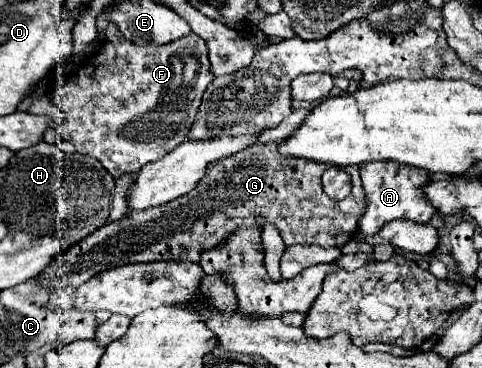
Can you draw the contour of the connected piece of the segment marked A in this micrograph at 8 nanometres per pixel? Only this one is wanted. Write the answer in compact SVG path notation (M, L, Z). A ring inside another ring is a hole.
M363 162L359 164L359 174L365 188L365 214L361 218L359 232L367 236L375 236L385 222L395 218L405 218L413 222L429 222L433 216L433 208L425 202L423 186L429 182L429 174L417 170L413 166L401 166L397 162Z

